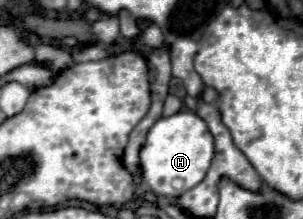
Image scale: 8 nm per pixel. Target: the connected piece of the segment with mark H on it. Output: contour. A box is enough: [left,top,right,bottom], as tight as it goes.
[140,110,214,198]

